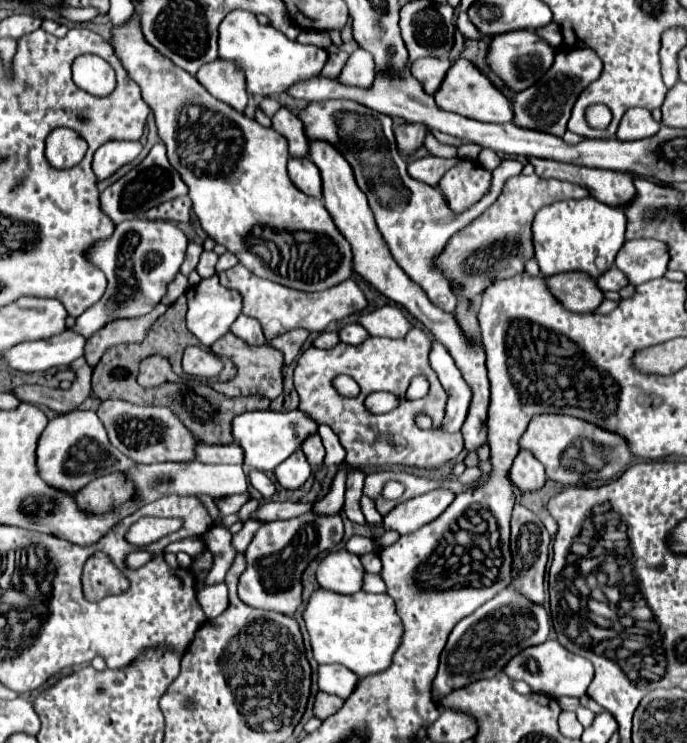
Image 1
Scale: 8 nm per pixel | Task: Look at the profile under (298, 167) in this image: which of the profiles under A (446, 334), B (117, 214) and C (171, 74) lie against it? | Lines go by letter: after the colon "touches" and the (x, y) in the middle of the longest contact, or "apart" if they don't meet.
A: touches (320, 174)
B: apart
C: touches (296, 186)

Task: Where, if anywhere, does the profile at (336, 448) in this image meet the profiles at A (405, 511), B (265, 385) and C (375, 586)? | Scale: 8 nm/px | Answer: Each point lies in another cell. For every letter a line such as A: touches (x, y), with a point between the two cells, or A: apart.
A: apart
B: apart
C: apart

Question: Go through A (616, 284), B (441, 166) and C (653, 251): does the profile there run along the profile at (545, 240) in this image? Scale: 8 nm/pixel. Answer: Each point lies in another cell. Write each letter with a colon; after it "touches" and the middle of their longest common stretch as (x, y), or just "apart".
A: touches (605, 272)
B: apart
C: touches (617, 252)

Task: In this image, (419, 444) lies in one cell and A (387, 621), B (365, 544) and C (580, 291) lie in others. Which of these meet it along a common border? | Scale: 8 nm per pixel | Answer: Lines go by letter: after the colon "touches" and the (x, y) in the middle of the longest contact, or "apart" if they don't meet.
A: apart
B: apart
C: apart

